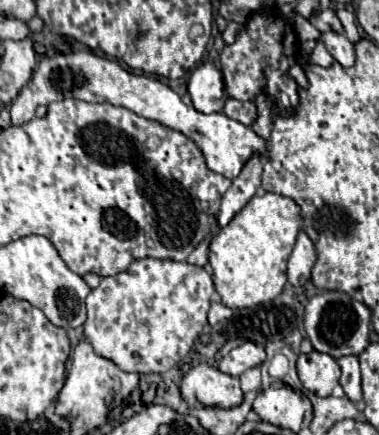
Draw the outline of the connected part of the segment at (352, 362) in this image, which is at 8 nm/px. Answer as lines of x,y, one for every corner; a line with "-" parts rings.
344,356
338,360
340,368
342,368
342,376
340,376
340,386
344,388
346,396
352,402
360,402
362,400
362,388
360,388
360,362
358,356

